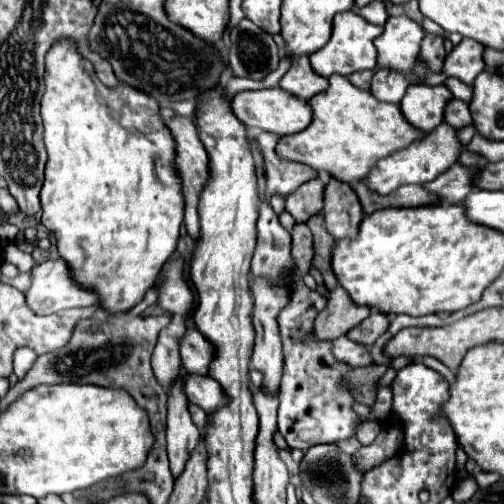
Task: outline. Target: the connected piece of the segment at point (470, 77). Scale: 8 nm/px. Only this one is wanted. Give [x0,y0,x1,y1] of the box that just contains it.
[443,38,485,84]

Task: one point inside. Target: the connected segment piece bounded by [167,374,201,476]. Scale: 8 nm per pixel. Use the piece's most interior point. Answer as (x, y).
(182, 435)

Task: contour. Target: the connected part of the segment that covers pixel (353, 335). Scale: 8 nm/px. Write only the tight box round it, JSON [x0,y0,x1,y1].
[349,310,389,346]

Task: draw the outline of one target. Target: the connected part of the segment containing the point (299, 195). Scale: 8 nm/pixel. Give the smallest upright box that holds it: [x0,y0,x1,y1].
[287,178,325,222]

